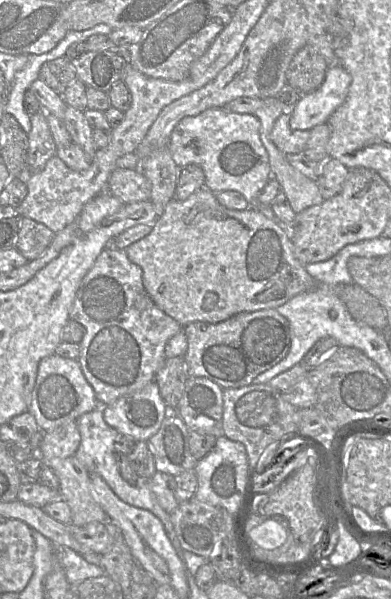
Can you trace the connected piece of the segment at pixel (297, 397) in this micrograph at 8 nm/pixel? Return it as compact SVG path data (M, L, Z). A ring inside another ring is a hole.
M298 363L272 378L268 383L281 393L284 400L296 408L314 407L317 394L308 379L308 371L309 369Z

